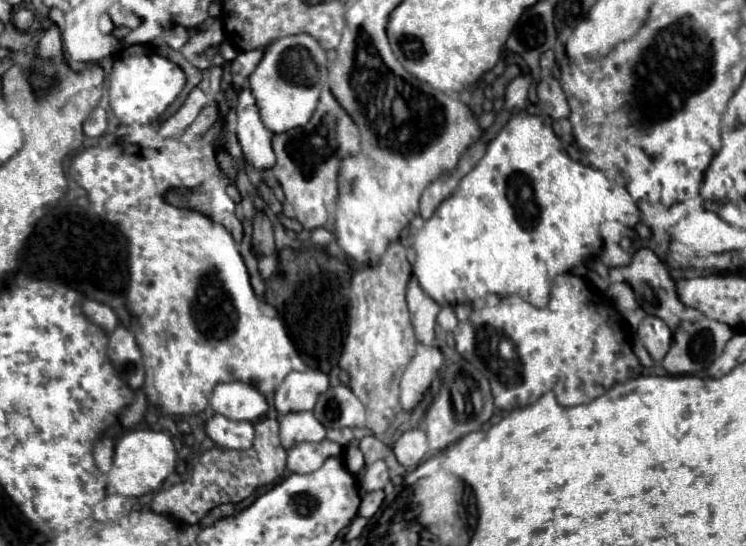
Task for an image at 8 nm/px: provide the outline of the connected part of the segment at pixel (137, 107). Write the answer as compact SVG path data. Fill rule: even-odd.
M126 51L114 63L110 75L110 107L122 125L146 125L166 111L166 107L184 89L186 75L170 59L158 53L132 53Z

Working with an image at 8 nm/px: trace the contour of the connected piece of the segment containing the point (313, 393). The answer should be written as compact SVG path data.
M318 369L292 371L278 385L274 405L280 415L290 411L312 411L320 393L328 389L328 375Z

